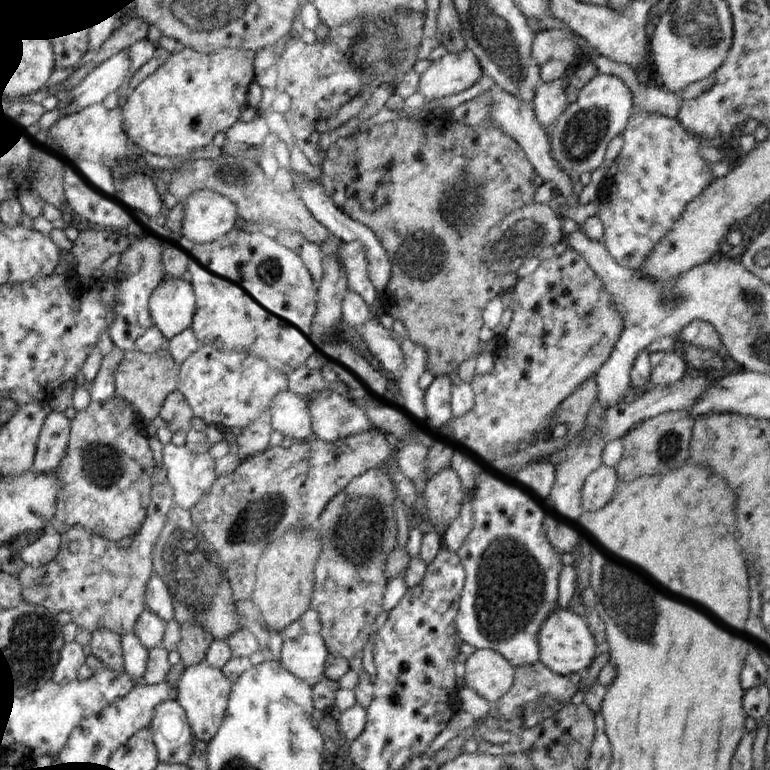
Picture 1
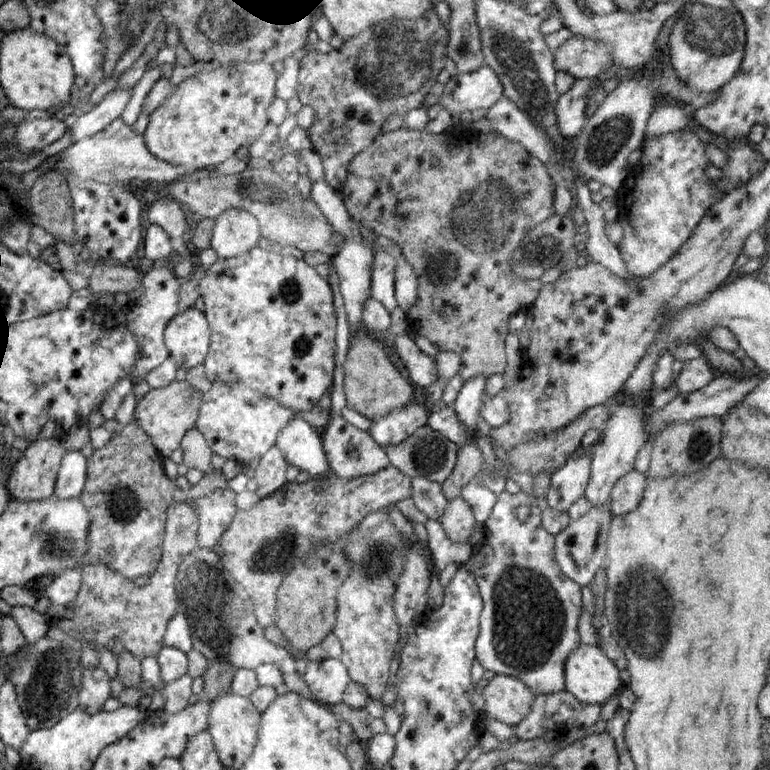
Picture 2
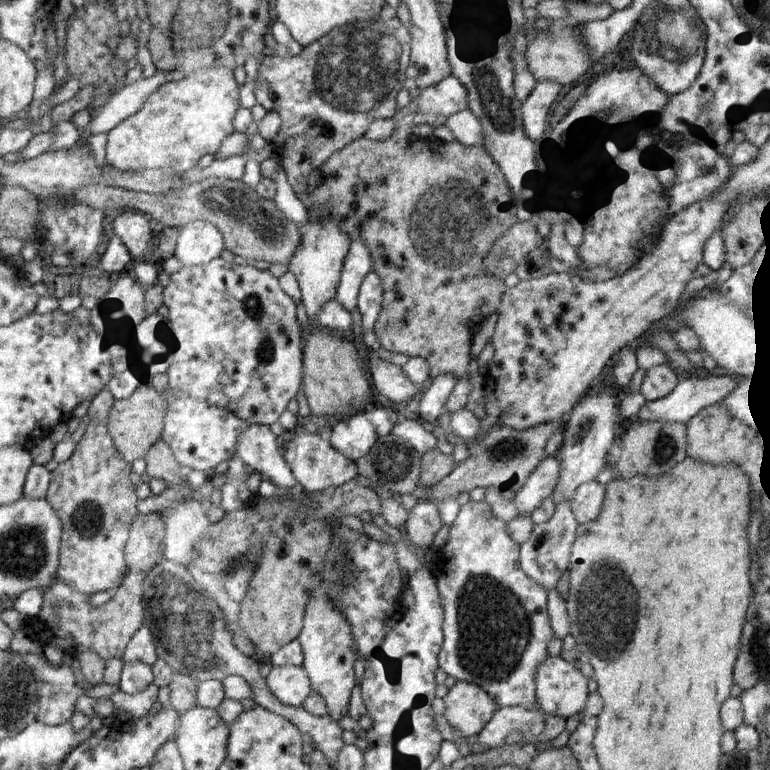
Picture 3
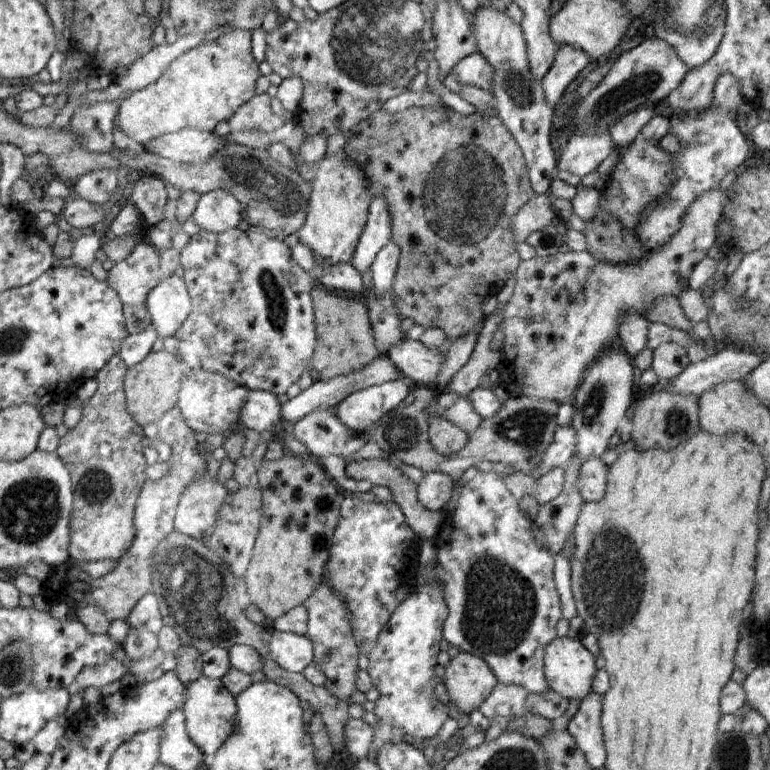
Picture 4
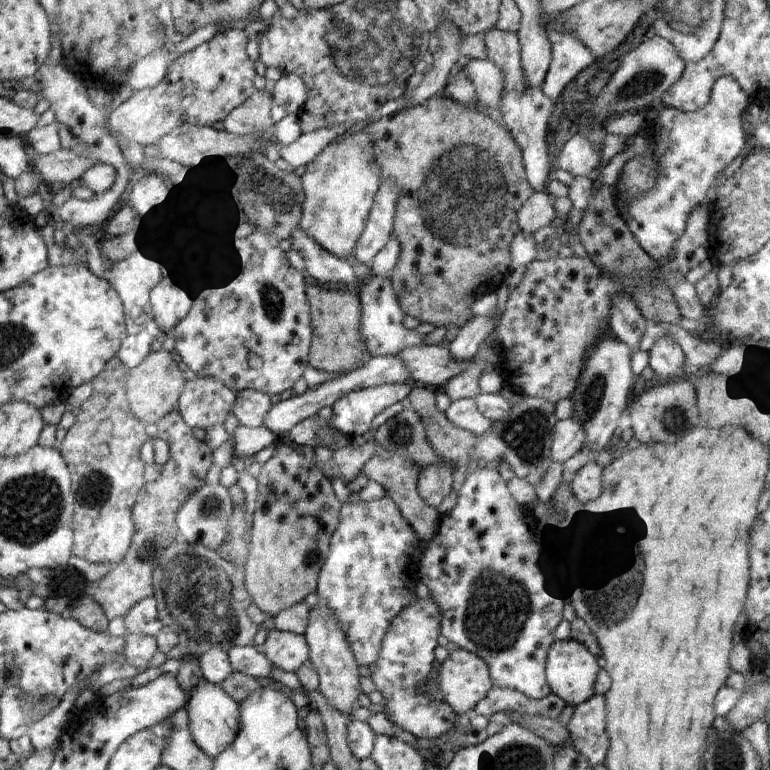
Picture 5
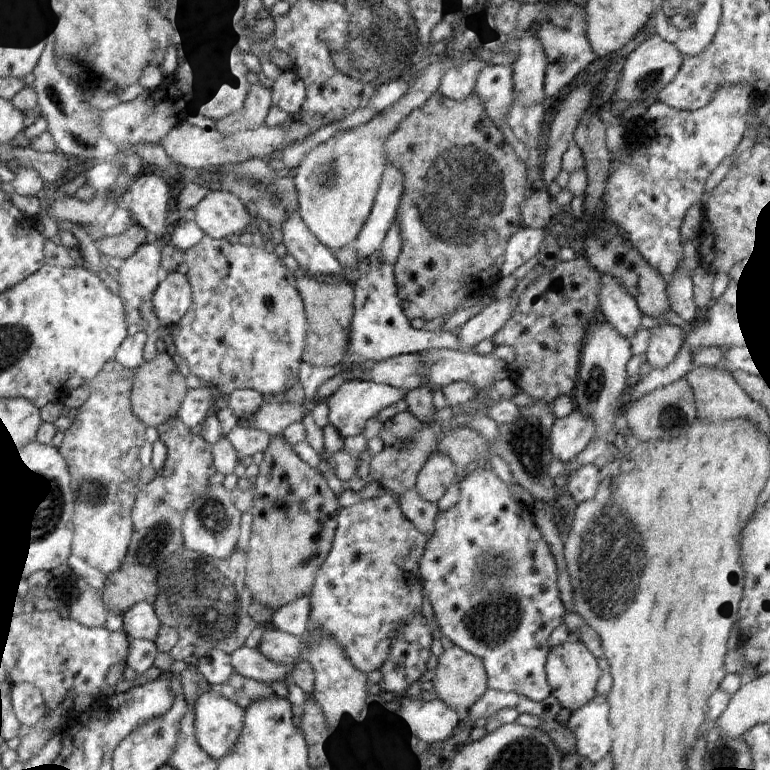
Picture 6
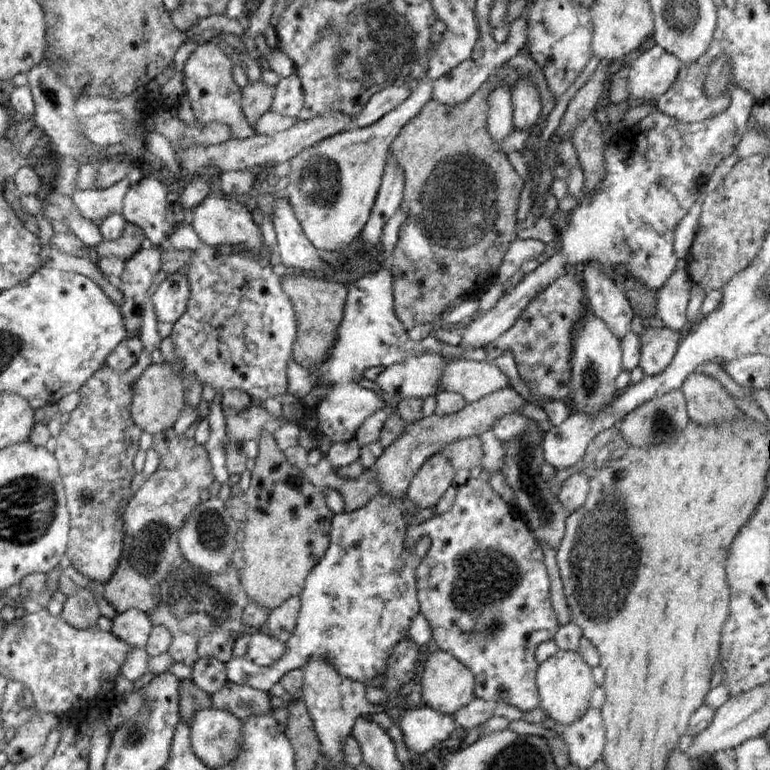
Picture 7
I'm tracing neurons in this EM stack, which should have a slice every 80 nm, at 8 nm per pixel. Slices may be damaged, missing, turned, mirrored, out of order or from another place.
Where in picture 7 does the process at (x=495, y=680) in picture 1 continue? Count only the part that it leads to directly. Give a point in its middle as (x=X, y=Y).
(x=447, y=686)

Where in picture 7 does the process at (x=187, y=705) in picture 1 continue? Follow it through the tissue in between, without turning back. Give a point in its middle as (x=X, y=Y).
(x=216, y=738)

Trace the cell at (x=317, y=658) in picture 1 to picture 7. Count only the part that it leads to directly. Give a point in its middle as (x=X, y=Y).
(x=264, y=650)

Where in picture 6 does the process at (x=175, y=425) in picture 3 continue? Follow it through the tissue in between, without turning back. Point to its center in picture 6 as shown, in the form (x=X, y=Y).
(x=199, y=403)

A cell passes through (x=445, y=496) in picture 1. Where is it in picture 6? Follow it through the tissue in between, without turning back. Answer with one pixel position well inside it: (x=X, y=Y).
(x=437, y=476)

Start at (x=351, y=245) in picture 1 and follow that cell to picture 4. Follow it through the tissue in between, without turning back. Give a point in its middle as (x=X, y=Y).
(x=377, y=234)

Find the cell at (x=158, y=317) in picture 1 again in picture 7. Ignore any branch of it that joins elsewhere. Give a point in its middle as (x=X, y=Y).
(x=171, y=300)

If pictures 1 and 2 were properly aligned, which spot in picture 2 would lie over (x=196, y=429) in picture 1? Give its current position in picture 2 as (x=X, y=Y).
(x=213, y=462)

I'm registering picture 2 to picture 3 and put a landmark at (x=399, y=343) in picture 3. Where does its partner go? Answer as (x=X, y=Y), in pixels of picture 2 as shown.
(x=435, y=335)

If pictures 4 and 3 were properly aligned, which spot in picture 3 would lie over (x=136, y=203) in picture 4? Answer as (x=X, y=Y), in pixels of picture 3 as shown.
(x=119, y=239)

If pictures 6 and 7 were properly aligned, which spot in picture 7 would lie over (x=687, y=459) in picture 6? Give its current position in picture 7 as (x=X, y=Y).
(x=682, y=470)

